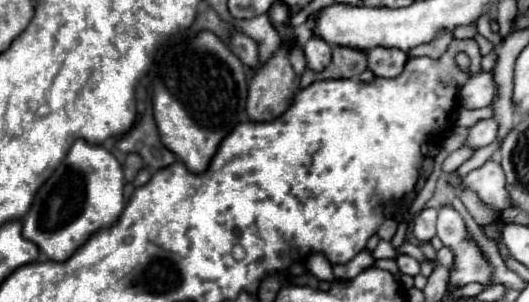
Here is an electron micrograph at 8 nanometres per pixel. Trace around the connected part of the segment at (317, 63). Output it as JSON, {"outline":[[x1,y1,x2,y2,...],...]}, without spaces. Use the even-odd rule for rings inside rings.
{"outline":[[312,34,308,38,308,42,304,44,304,54,306,54,306,60,308,60,308,68,320,72,328,66,330,58,332,58,332,48,320,36]]}

